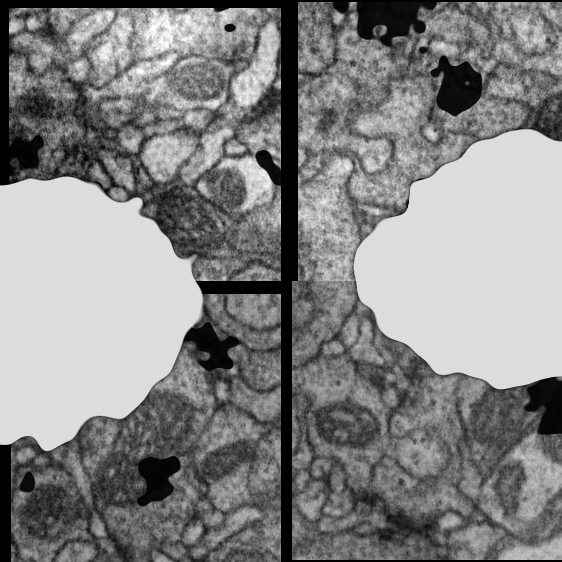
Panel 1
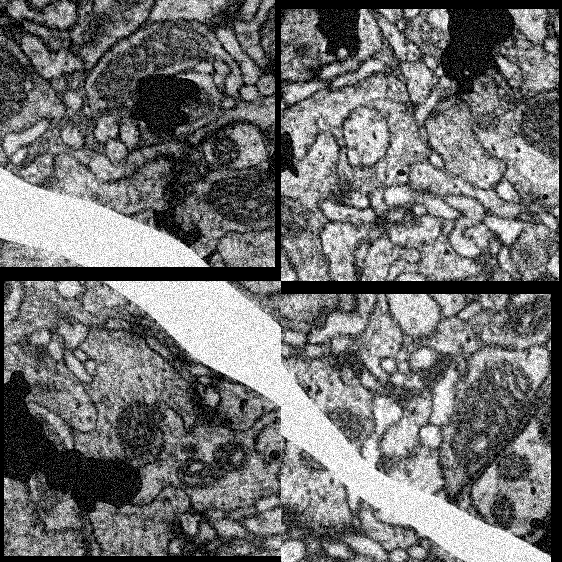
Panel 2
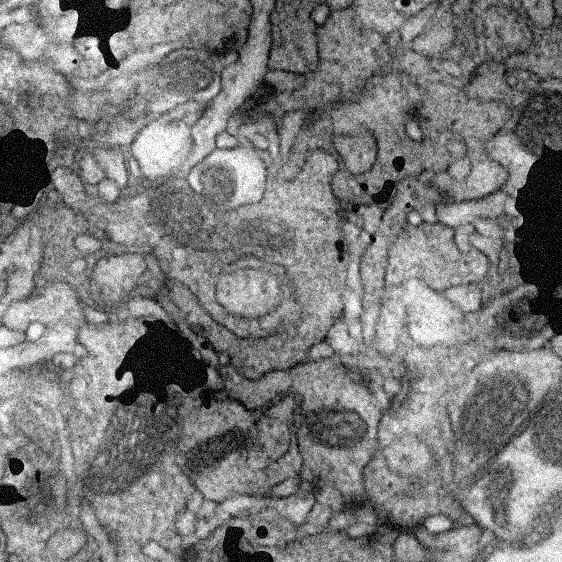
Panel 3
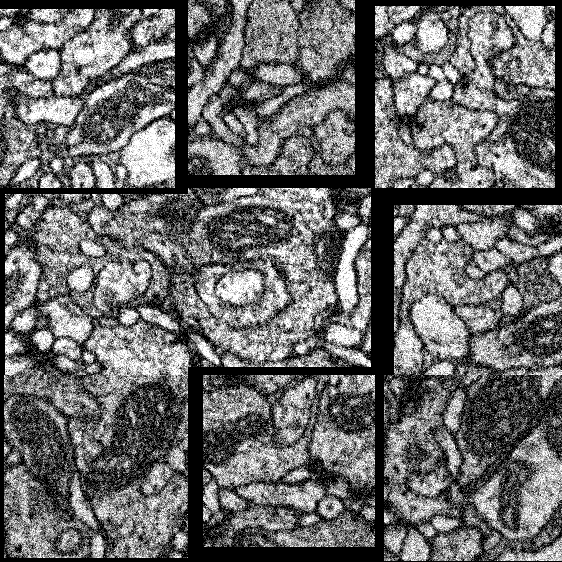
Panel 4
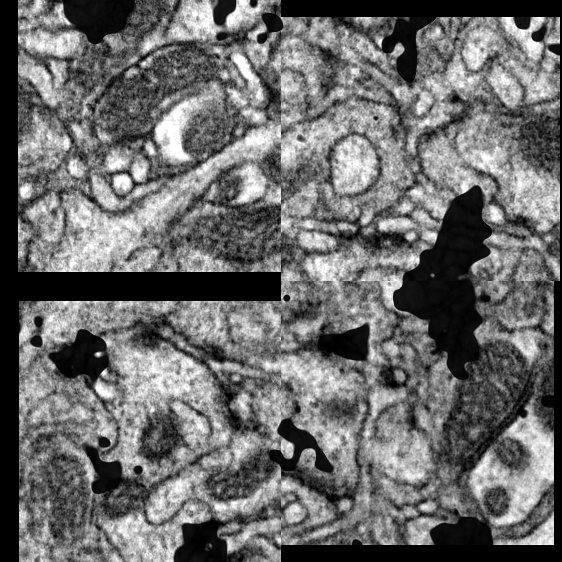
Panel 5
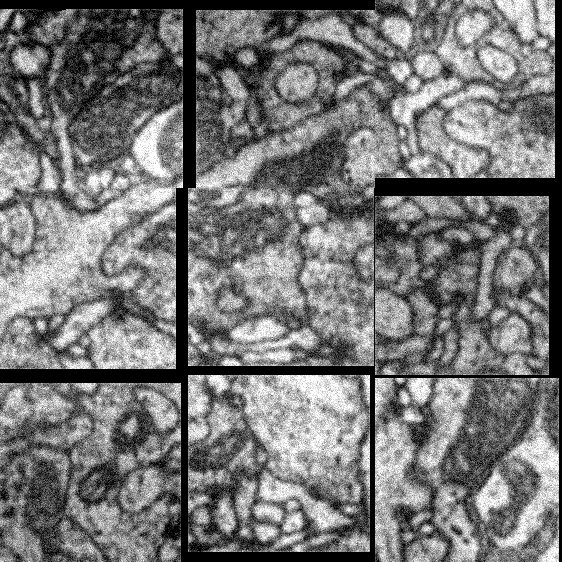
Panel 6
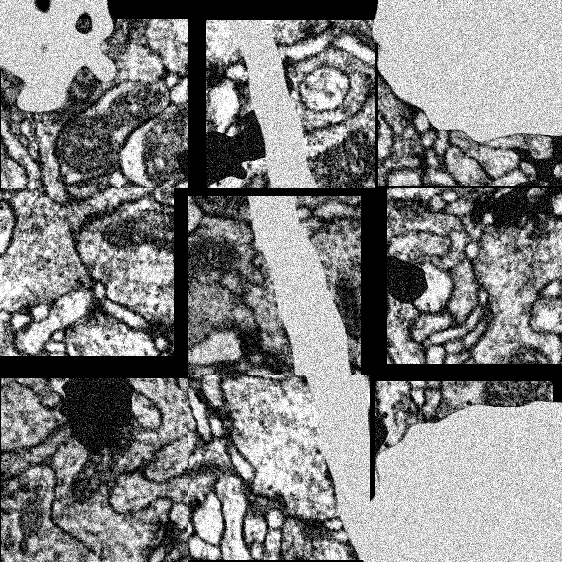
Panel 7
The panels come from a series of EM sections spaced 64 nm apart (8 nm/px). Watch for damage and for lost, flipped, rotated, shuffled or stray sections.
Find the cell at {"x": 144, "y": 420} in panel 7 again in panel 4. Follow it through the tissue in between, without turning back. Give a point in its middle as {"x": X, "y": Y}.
{"x": 230, "y": 431}

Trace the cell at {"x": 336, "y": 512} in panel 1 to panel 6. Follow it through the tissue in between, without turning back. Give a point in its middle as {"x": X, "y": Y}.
{"x": 294, "y": 522}

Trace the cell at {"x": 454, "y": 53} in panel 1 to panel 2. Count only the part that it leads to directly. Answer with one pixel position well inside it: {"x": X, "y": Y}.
{"x": 440, "y": 18}

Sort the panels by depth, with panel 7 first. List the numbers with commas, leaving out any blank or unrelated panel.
7, 6, 5, 2, 4, 3, 1

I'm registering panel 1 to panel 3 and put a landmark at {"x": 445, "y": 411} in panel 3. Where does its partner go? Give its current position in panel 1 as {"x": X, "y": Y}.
{"x": 456, "y": 409}

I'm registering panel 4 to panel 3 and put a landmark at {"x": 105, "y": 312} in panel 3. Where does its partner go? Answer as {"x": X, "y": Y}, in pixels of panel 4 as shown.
{"x": 110, "y": 318}

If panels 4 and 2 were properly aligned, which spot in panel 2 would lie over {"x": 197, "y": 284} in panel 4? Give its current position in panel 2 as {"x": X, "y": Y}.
{"x": 216, "y": 242}

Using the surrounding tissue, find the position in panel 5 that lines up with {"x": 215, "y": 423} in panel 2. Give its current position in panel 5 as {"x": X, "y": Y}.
{"x": 244, "y": 425}

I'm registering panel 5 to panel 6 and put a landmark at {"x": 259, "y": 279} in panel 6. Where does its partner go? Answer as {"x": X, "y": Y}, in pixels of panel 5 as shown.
{"x": 279, "y": 307}

